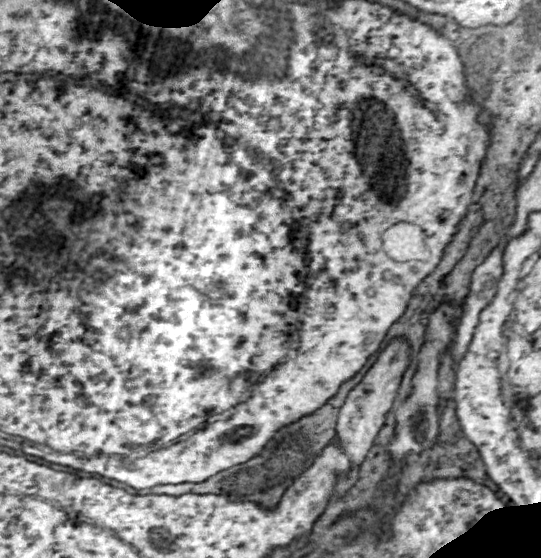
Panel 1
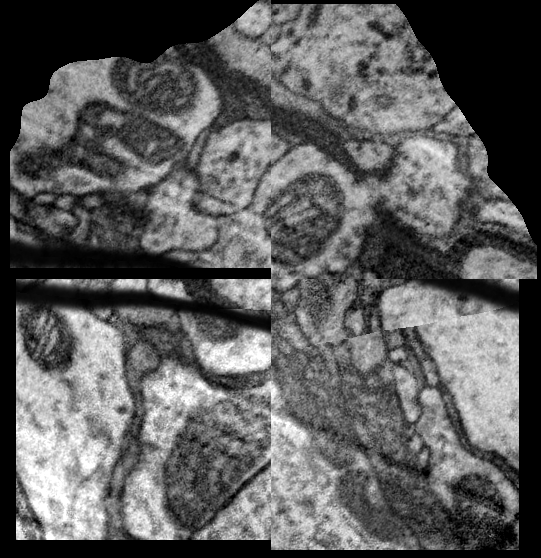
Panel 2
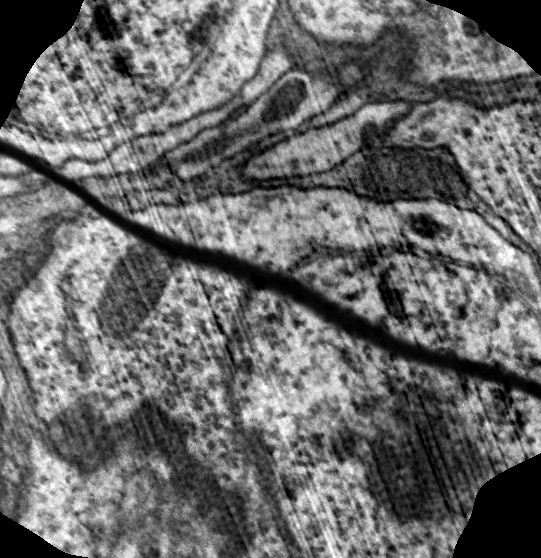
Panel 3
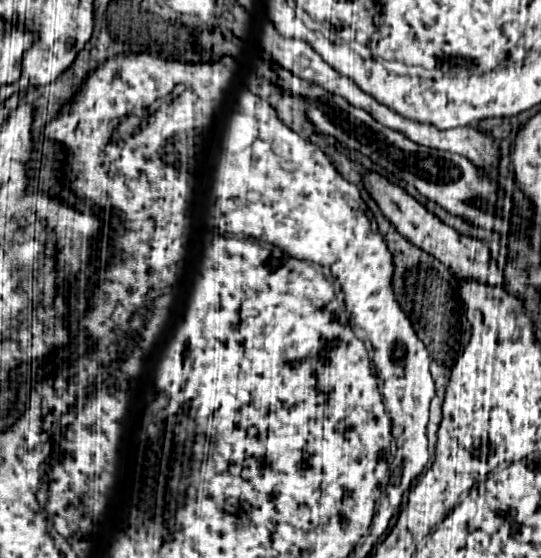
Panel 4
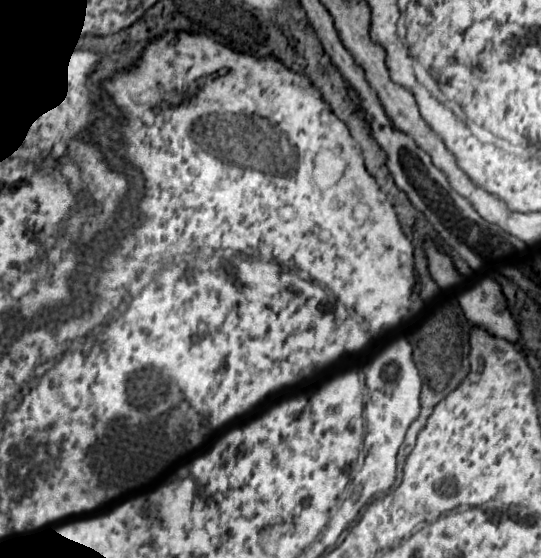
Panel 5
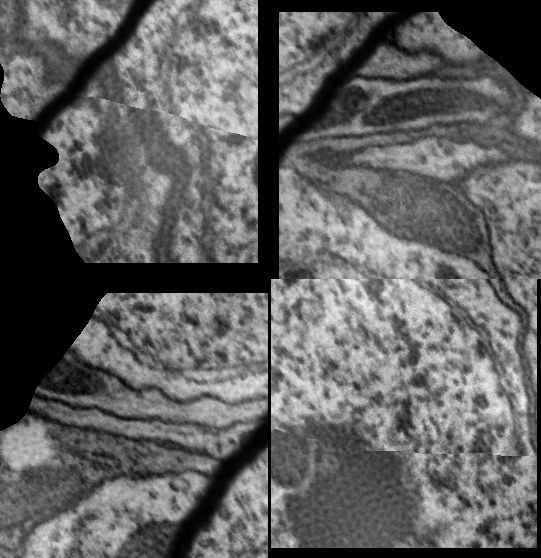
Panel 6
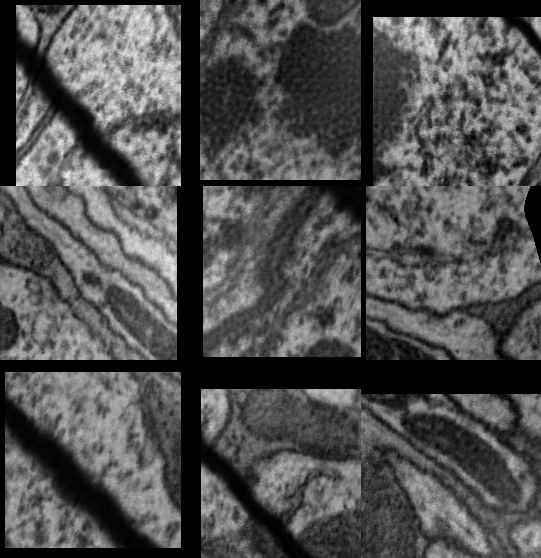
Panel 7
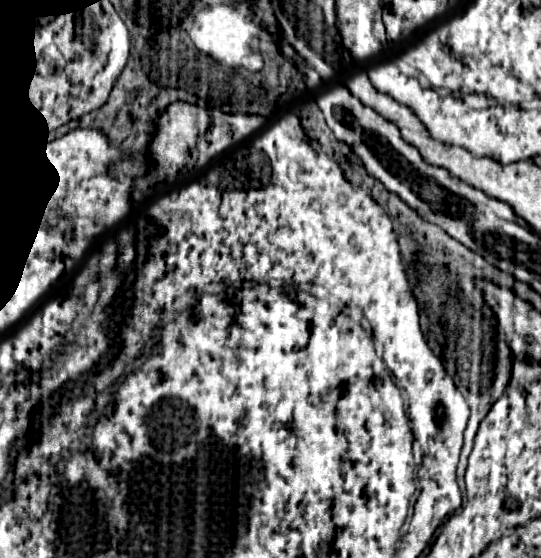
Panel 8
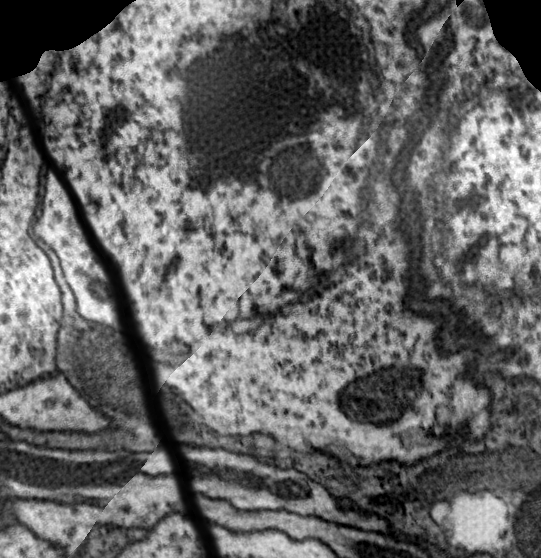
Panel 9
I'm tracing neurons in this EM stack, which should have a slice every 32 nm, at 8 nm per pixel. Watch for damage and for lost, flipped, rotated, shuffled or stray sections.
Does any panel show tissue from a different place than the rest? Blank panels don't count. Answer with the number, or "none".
2

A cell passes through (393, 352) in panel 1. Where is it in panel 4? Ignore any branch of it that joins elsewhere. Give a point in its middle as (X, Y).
(468, 258)

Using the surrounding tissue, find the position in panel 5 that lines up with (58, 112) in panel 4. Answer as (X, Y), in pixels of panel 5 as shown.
(109, 68)

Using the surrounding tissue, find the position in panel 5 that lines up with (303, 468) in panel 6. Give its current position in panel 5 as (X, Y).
(150, 408)

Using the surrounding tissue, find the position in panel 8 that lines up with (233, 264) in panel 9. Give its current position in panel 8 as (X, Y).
(264, 371)

